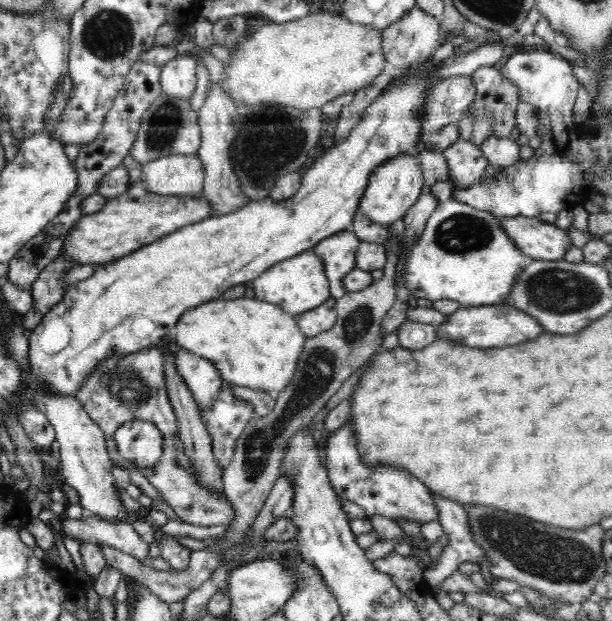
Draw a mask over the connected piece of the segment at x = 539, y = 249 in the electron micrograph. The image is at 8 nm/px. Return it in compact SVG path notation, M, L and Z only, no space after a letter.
M498 217L501 228L532 260L563 260L571 247L571 237L566 229L544 222L539 217Z

